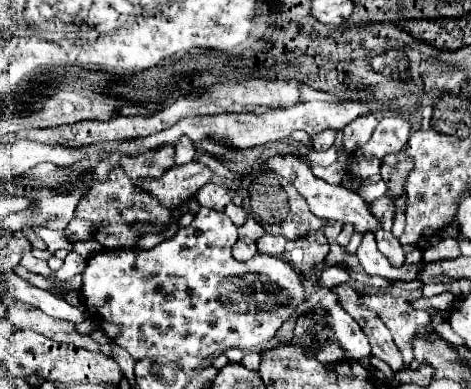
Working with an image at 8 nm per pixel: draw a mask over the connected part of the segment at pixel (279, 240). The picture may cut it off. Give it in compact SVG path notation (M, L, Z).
M265 233L259 241L257 241L257 247L259 247L259 253L267 253L267 255L281 255L285 251L285 243L287 239L283 235L271 235L271 233Z

